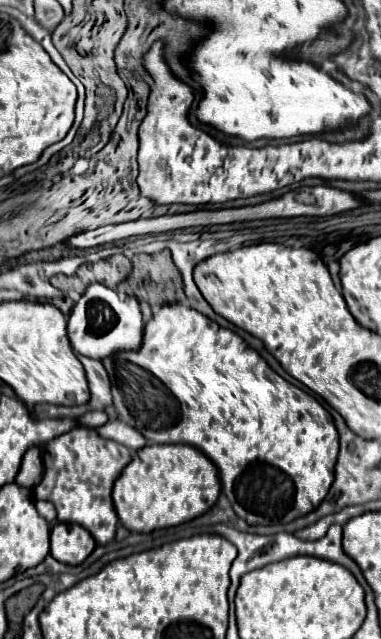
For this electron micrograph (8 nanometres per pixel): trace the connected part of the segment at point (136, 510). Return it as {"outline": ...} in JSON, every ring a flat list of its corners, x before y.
{"outline":[[145,445,117,477,113,505,123,527,149,533,203,515,215,505,219,491,217,467,199,449,191,445]]}

